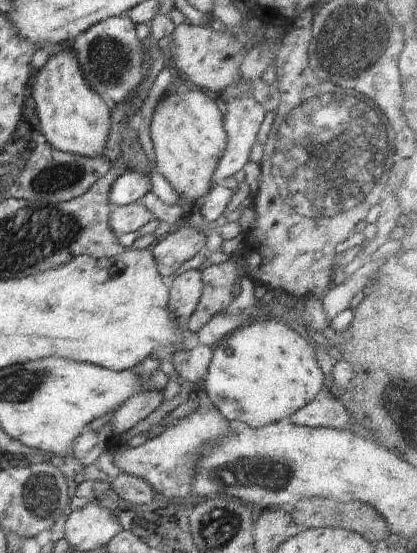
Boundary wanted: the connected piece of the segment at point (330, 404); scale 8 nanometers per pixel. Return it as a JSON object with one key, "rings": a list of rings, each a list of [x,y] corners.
{"rings":[[[322,395],[308,402],[298,412],[294,412],[286,421],[300,427],[345,429],[353,426],[355,419],[348,414],[342,401],[332,399],[329,395]]]}

